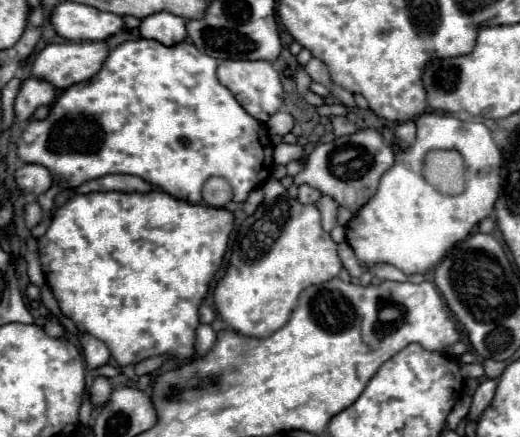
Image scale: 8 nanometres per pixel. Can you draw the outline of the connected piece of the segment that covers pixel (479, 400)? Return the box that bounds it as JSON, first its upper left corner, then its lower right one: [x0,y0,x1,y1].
[469,379,497,419]

